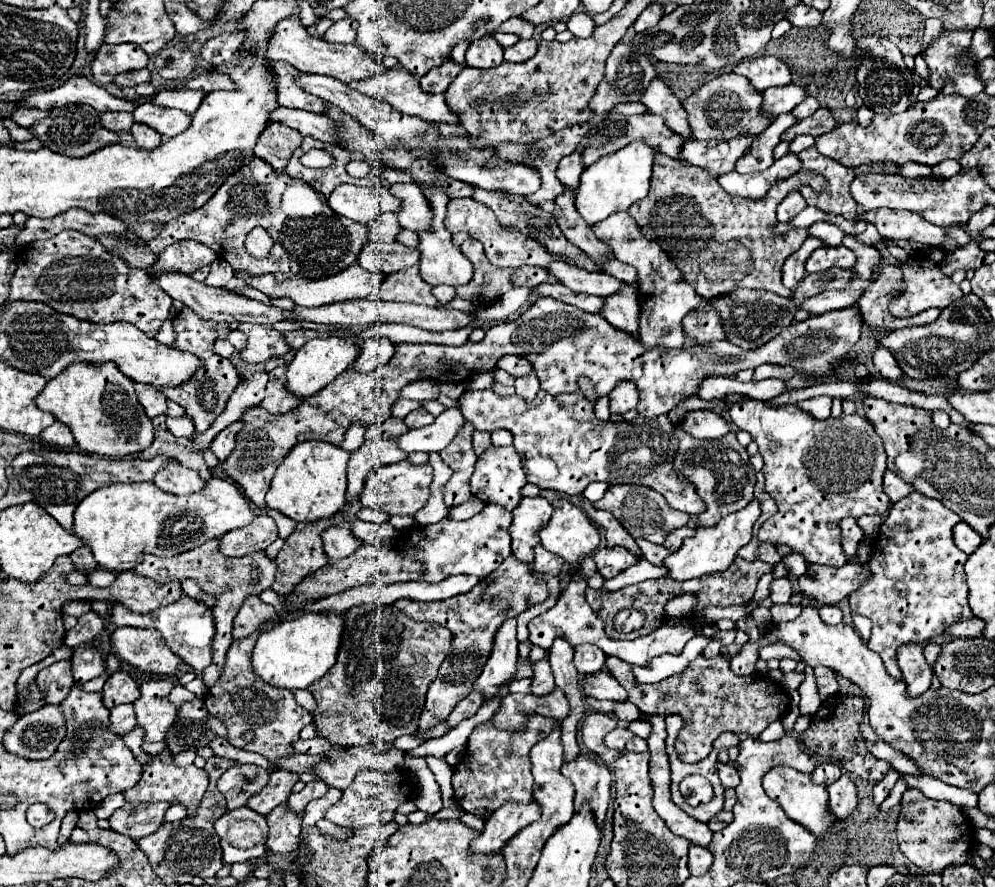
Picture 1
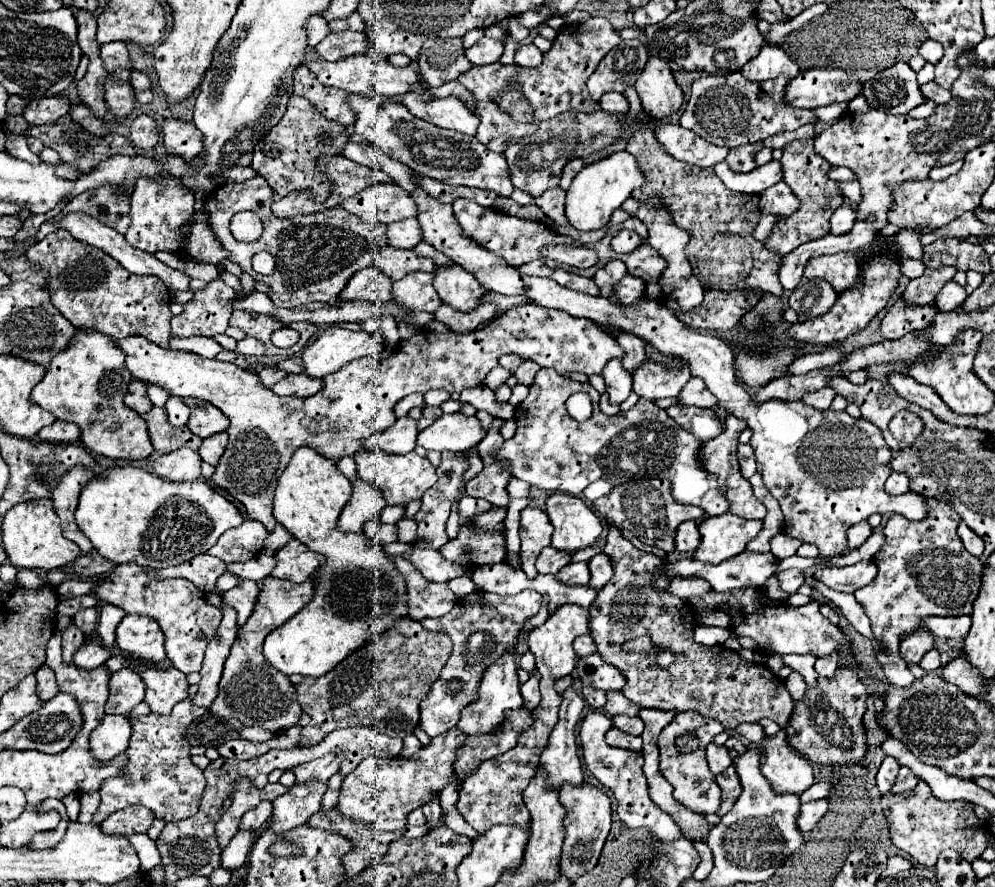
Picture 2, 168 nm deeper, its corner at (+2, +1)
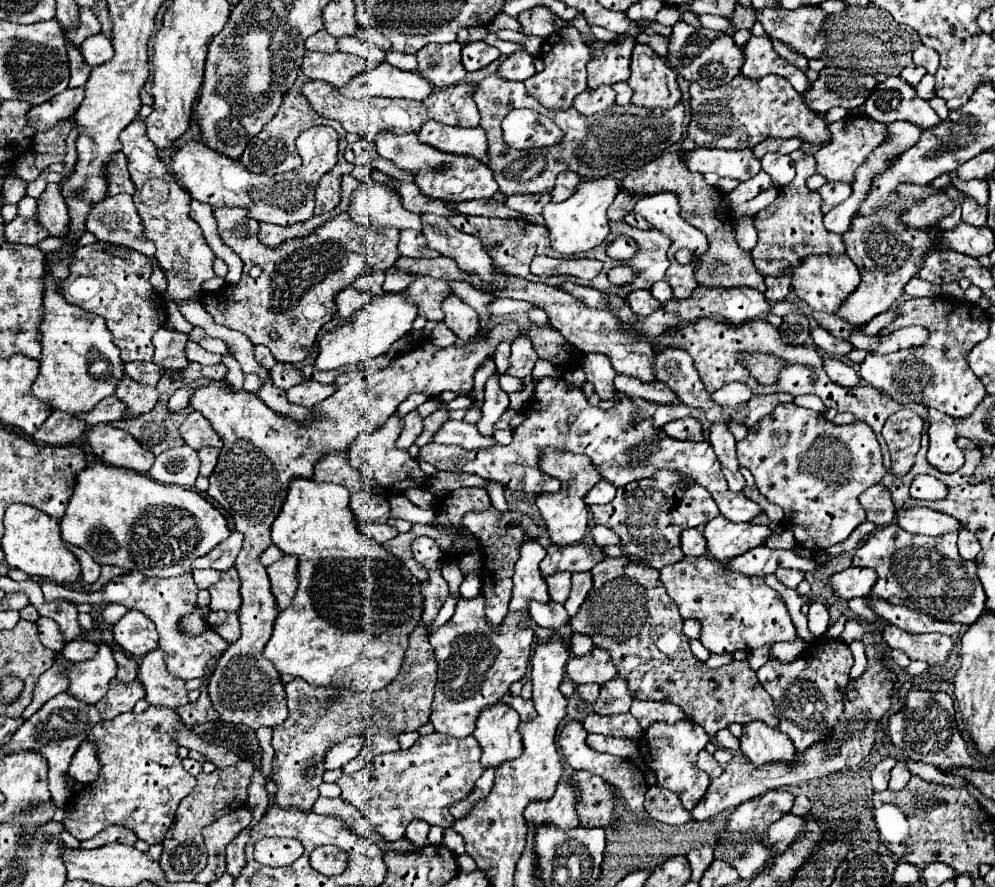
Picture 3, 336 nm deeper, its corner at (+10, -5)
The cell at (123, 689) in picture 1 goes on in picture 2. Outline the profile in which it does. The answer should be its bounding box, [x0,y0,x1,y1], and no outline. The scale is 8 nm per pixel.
[105,668,145,714]

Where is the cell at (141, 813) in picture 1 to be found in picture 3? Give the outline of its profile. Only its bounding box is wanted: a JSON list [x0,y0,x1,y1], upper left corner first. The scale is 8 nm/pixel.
[81,826,137,850]

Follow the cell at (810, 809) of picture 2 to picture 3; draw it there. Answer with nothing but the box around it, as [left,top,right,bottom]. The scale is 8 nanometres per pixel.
[765,814,805,854]

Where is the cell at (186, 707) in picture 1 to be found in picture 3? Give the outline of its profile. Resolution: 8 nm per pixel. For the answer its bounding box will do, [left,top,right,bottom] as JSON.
[63,706,195,844]

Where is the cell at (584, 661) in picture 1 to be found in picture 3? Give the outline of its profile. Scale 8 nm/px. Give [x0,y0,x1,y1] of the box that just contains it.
[571,632,595,656]

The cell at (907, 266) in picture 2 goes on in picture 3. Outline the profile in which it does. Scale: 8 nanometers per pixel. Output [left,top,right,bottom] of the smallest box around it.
[905,278,941,296]

